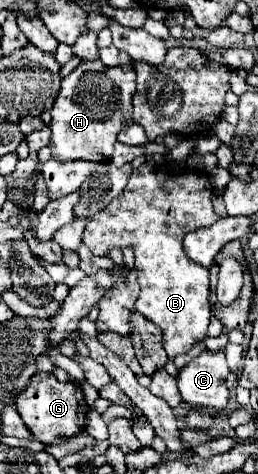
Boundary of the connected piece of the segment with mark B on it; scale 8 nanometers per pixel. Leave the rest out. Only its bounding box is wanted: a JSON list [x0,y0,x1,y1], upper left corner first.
[84,163,218,359]

